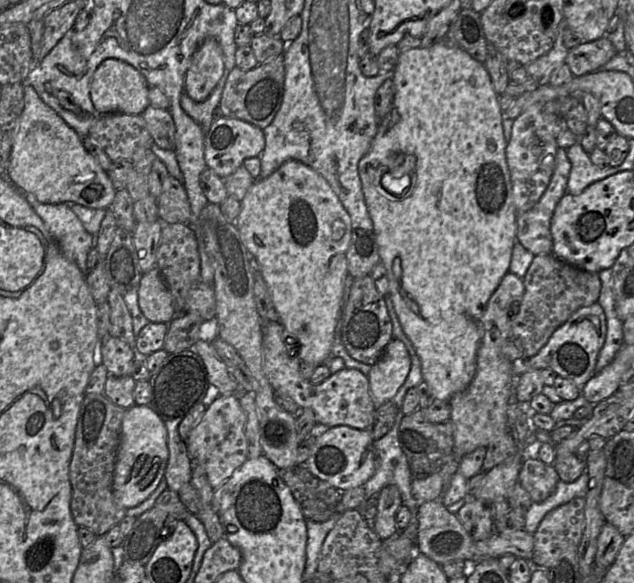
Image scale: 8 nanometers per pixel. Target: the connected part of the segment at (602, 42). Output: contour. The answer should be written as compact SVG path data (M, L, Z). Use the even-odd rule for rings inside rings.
M604 36L569 49L565 63L574 76L583 76L602 69L616 54L618 52L615 47L607 36Z

